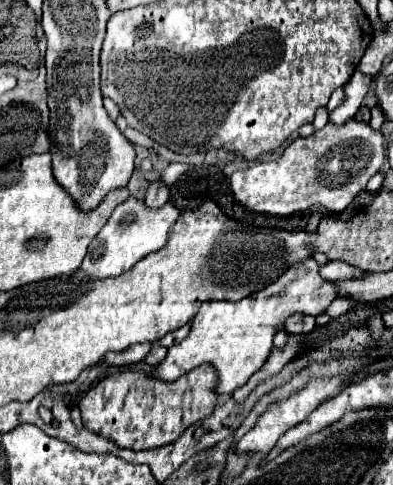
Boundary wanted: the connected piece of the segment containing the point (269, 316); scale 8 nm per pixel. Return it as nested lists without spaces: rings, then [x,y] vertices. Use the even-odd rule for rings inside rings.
[[[312,257],[288,267],[274,283],[252,293],[250,297],[230,303],[230,301],[206,301],[192,319],[192,327],[186,339],[172,345],[162,363],[150,377],[162,381],[176,381],[180,375],[192,371],[202,363],[210,363],[216,369],[216,393],[230,395],[234,389],[242,387],[252,373],[256,373],[272,351],[272,335],[284,327],[284,321],[294,315],[322,315],[324,309],[336,299],[336,287],[324,281],[318,273],[318,265]]]

